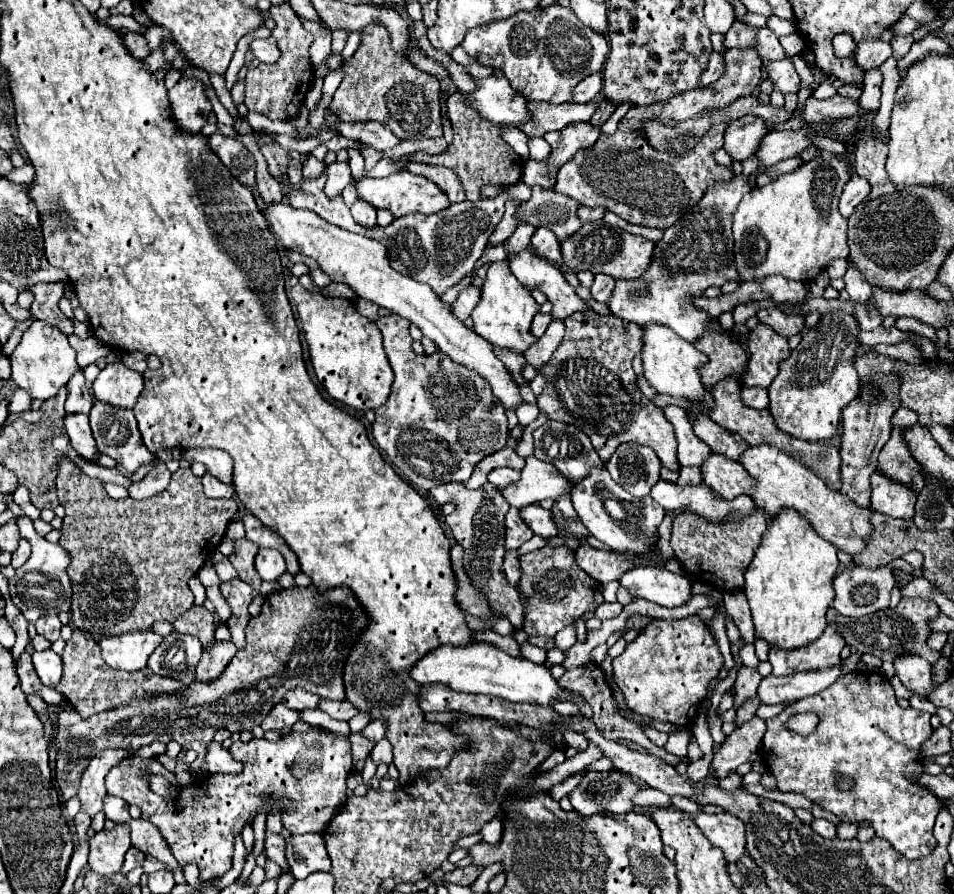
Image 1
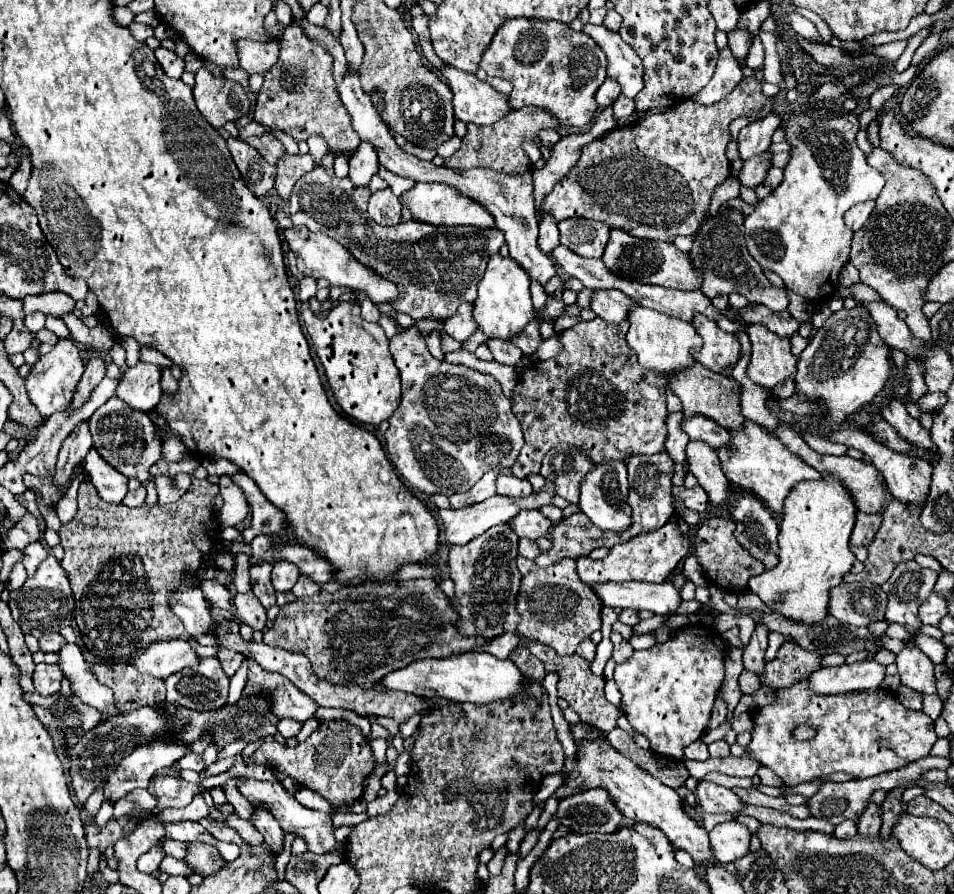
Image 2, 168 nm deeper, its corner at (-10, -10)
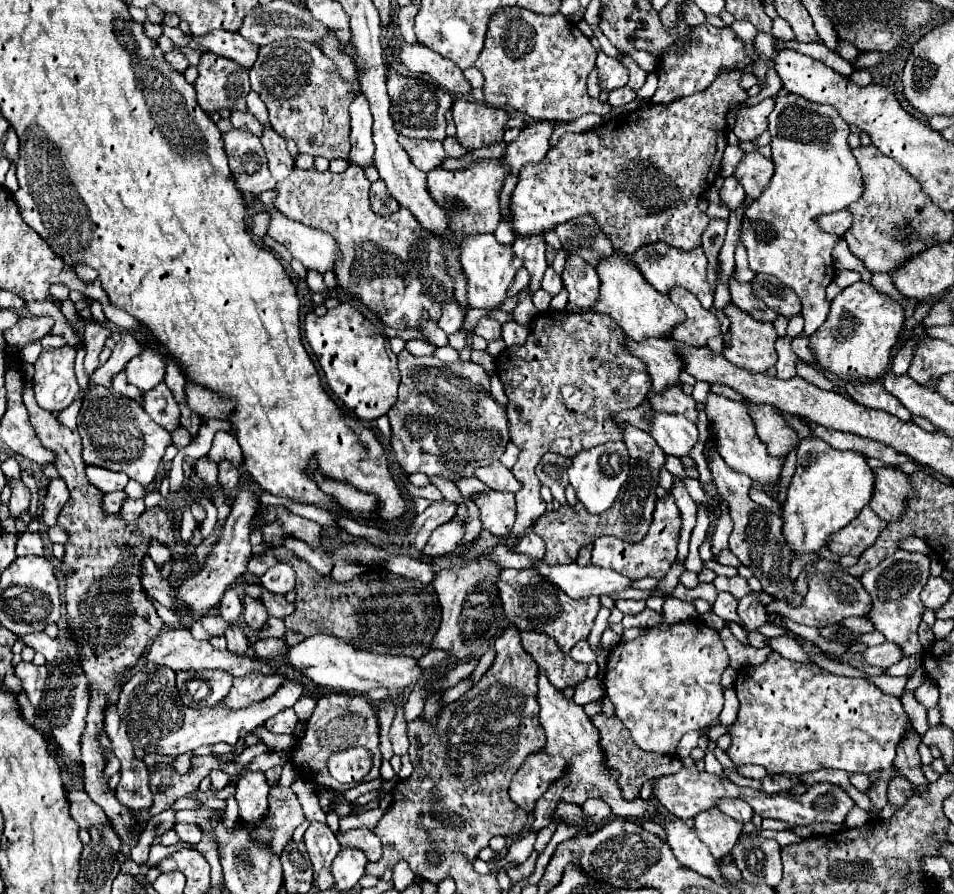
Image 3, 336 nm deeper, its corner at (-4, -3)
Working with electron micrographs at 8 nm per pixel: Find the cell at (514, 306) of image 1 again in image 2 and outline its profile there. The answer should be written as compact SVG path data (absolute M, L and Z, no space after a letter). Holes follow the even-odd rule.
M493 255L487 263L487 269L483 273L483 279L479 281L479 295L473 303L473 317L479 325L479 329L489 339L505 339L511 341L515 335L519 335L529 321L535 319L535 307L531 301L529 291L529 275L511 259Z

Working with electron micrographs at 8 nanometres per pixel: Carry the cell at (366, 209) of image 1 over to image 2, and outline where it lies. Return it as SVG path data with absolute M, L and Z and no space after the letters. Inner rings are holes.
M389 187L377 191L369 199L367 213L377 225L397 225L401 219L401 199L395 197Z

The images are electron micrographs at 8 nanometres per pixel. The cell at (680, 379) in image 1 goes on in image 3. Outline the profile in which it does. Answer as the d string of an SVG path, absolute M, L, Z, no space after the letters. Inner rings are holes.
M613 254L609 258L603 258L601 264L595 266L595 270L601 280L601 292L599 292L599 300L593 310L611 316L629 338L633 338L637 342L641 342L649 336L661 338L661 336L671 334L675 324L683 322L685 314L679 308L675 308L675 304L669 300L667 294L657 292L643 278L639 268L635 268L635 264L631 264L631 260L623 260L623 256Z

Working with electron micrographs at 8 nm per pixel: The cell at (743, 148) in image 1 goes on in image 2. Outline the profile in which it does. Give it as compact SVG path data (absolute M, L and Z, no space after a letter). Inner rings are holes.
M769 113L765 119L753 121L747 127L743 127L737 137L741 159L745 161L745 159L751 159L755 155L765 153L771 145L771 135L775 133L775 129L779 125L781 125L781 115Z

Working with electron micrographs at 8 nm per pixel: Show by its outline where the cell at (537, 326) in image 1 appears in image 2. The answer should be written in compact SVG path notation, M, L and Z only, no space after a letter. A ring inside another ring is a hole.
M533 321L533 323L529 323L527 327L525 327L525 331L521 333L521 335L517 335L517 337L513 337L513 343L525 353L525 355L533 355L535 351L537 351L537 347L541 345L541 341L543 341L543 337L541 337L541 333L539 333L539 321Z

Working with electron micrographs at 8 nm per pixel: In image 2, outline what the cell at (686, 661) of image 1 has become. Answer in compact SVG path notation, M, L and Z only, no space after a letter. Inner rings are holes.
M701 623L685 625L667 643L635 651L629 661L615 667L615 683L623 695L623 711L627 713L629 723L651 741L655 753L673 759L683 759L683 747L699 739L703 729L707 727L717 691L723 683L723 675L725 675L725 641L713 627Z

